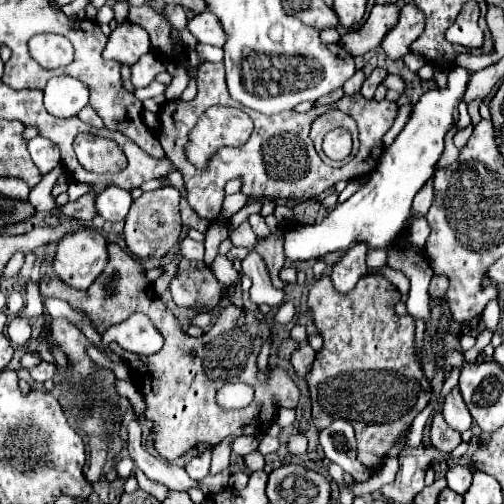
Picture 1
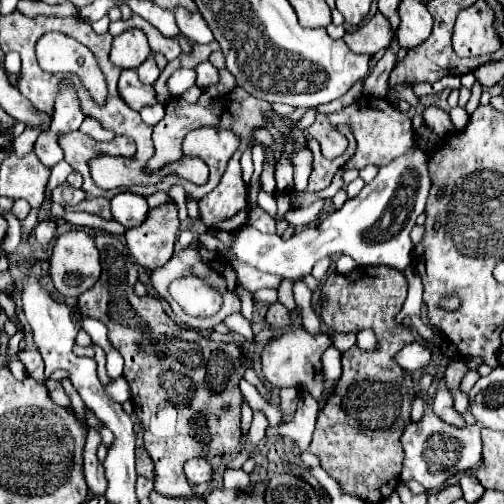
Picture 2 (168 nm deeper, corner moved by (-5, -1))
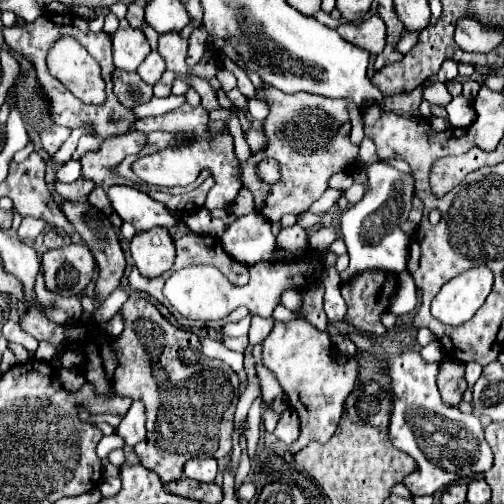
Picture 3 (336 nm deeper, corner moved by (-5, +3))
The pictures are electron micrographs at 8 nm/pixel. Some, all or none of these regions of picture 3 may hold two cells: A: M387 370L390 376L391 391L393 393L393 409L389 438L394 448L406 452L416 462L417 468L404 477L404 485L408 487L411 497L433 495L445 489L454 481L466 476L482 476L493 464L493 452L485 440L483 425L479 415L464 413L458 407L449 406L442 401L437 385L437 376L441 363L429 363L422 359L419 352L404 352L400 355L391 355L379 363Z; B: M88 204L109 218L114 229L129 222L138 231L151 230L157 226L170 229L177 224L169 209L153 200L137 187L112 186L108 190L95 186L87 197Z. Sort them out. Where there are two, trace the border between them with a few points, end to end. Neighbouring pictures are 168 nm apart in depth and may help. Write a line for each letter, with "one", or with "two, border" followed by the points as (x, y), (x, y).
A: one
B: two, border (107, 190), (106, 195), (111, 208), (123, 221)

